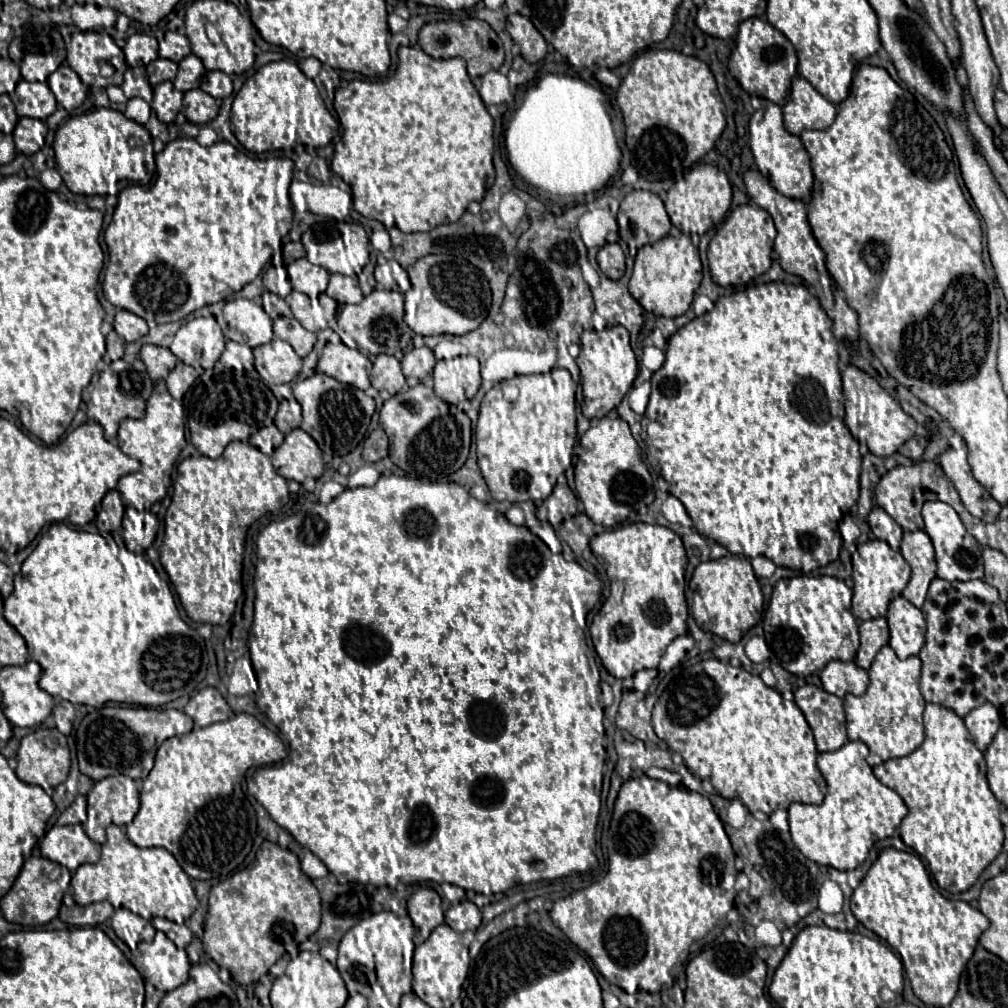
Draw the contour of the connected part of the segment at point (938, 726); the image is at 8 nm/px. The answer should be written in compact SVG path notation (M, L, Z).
M927 704L923 712L923 720L925 720L925 742L909 756L887 760L875 766L873 770L875 776L885 786L895 790L909 808L909 814L899 824L901 840L909 848L913 848L921 858L925 858L929 870L933 872L933 878L943 890L951 894L959 894L969 890L977 882L979 874L997 858L997 854L1003 848L1005 836L1003 836L1003 824L999 820L1001 804L997 802L997 798L993 796L987 784L987 776L985 776L987 766L983 752L975 746L973 736L967 732L963 718L951 712L951 708L943 708L941 704Z

